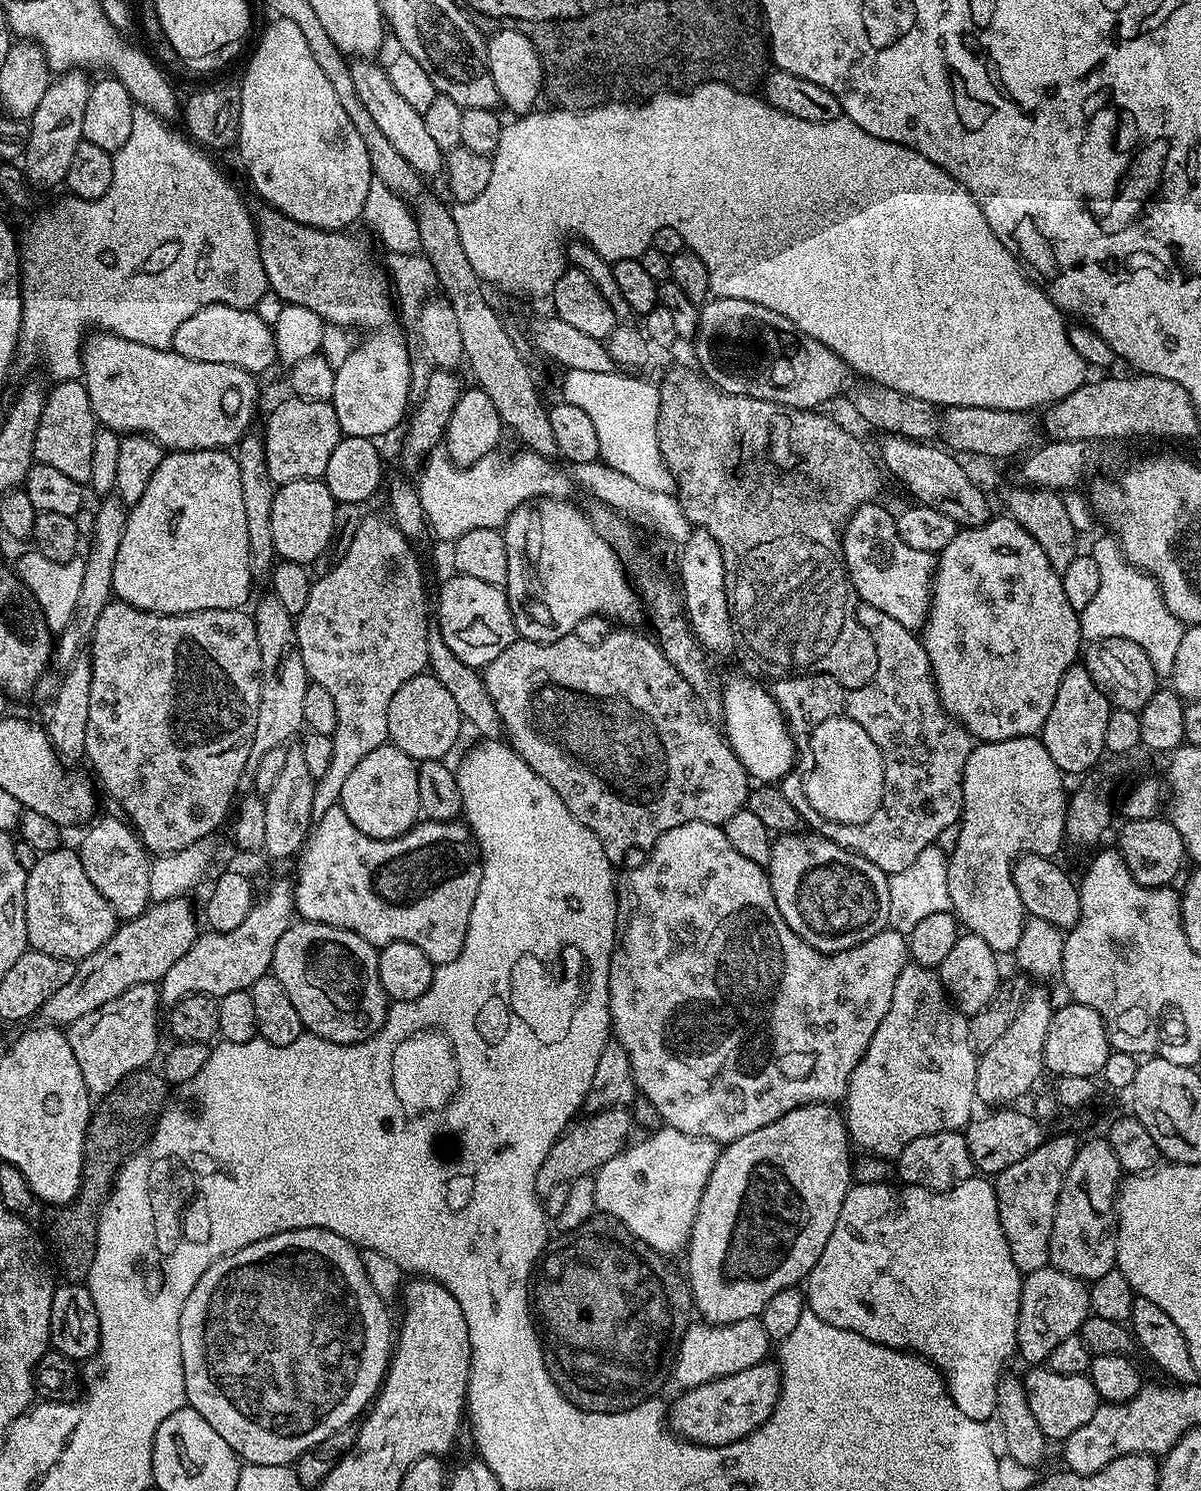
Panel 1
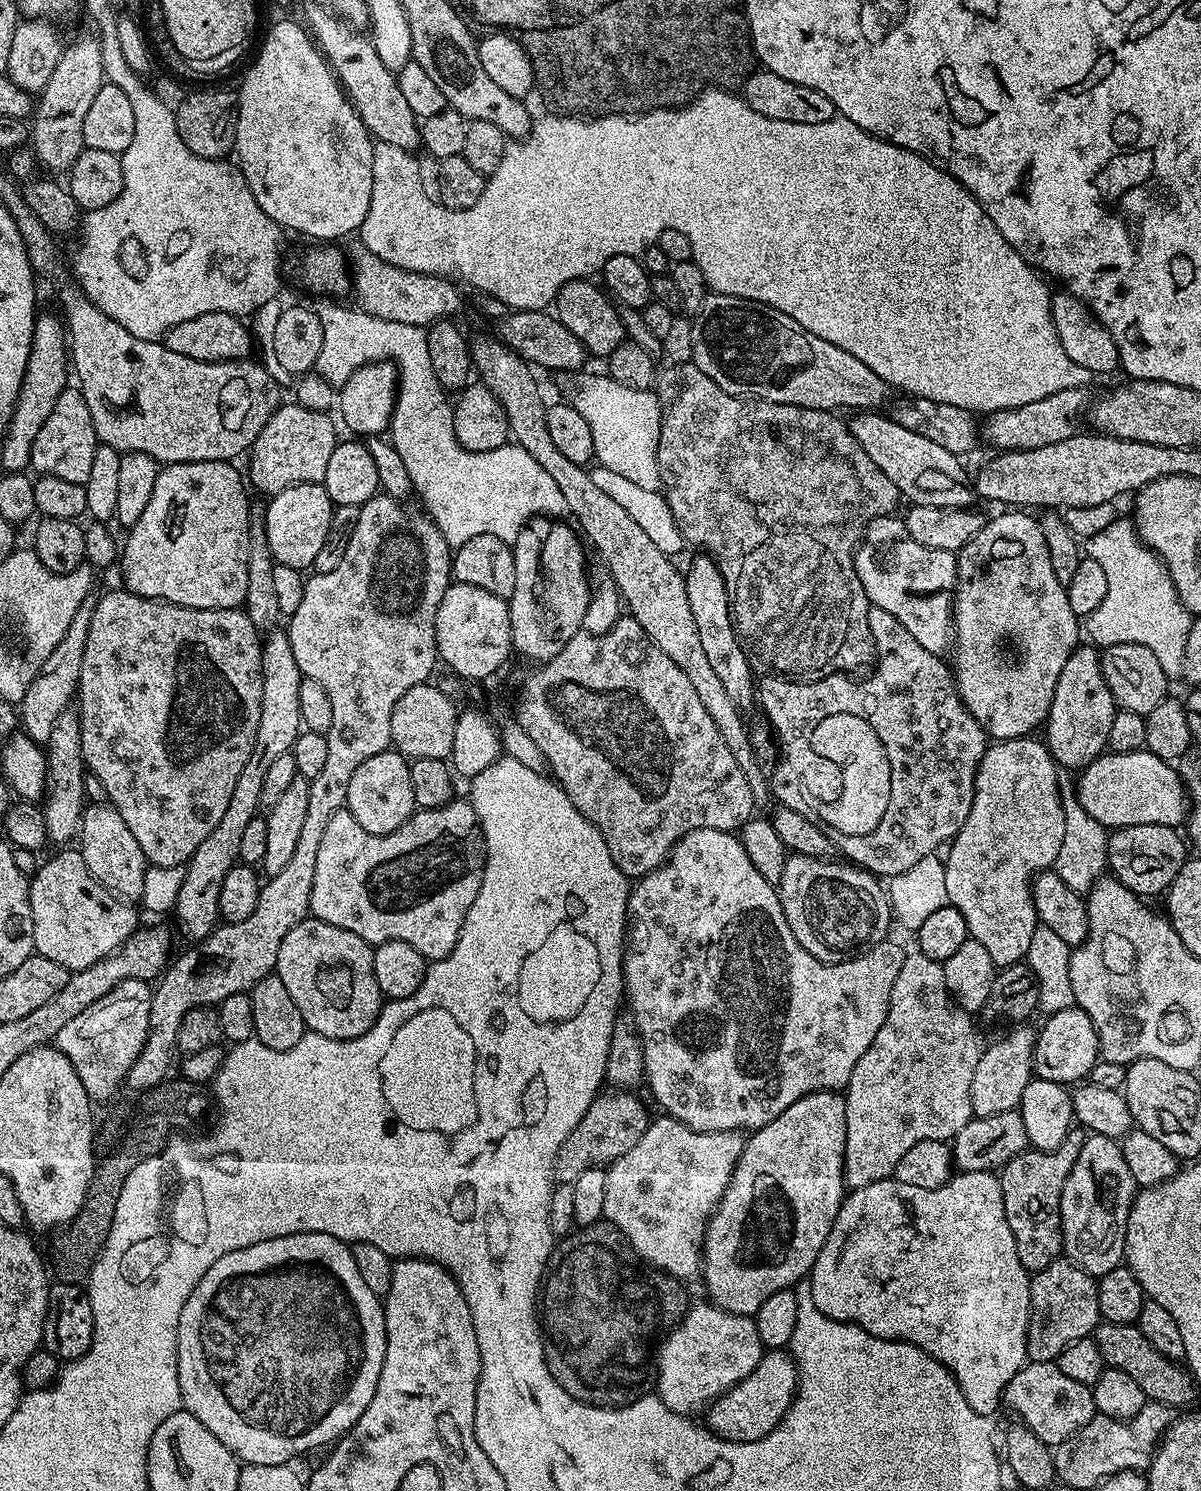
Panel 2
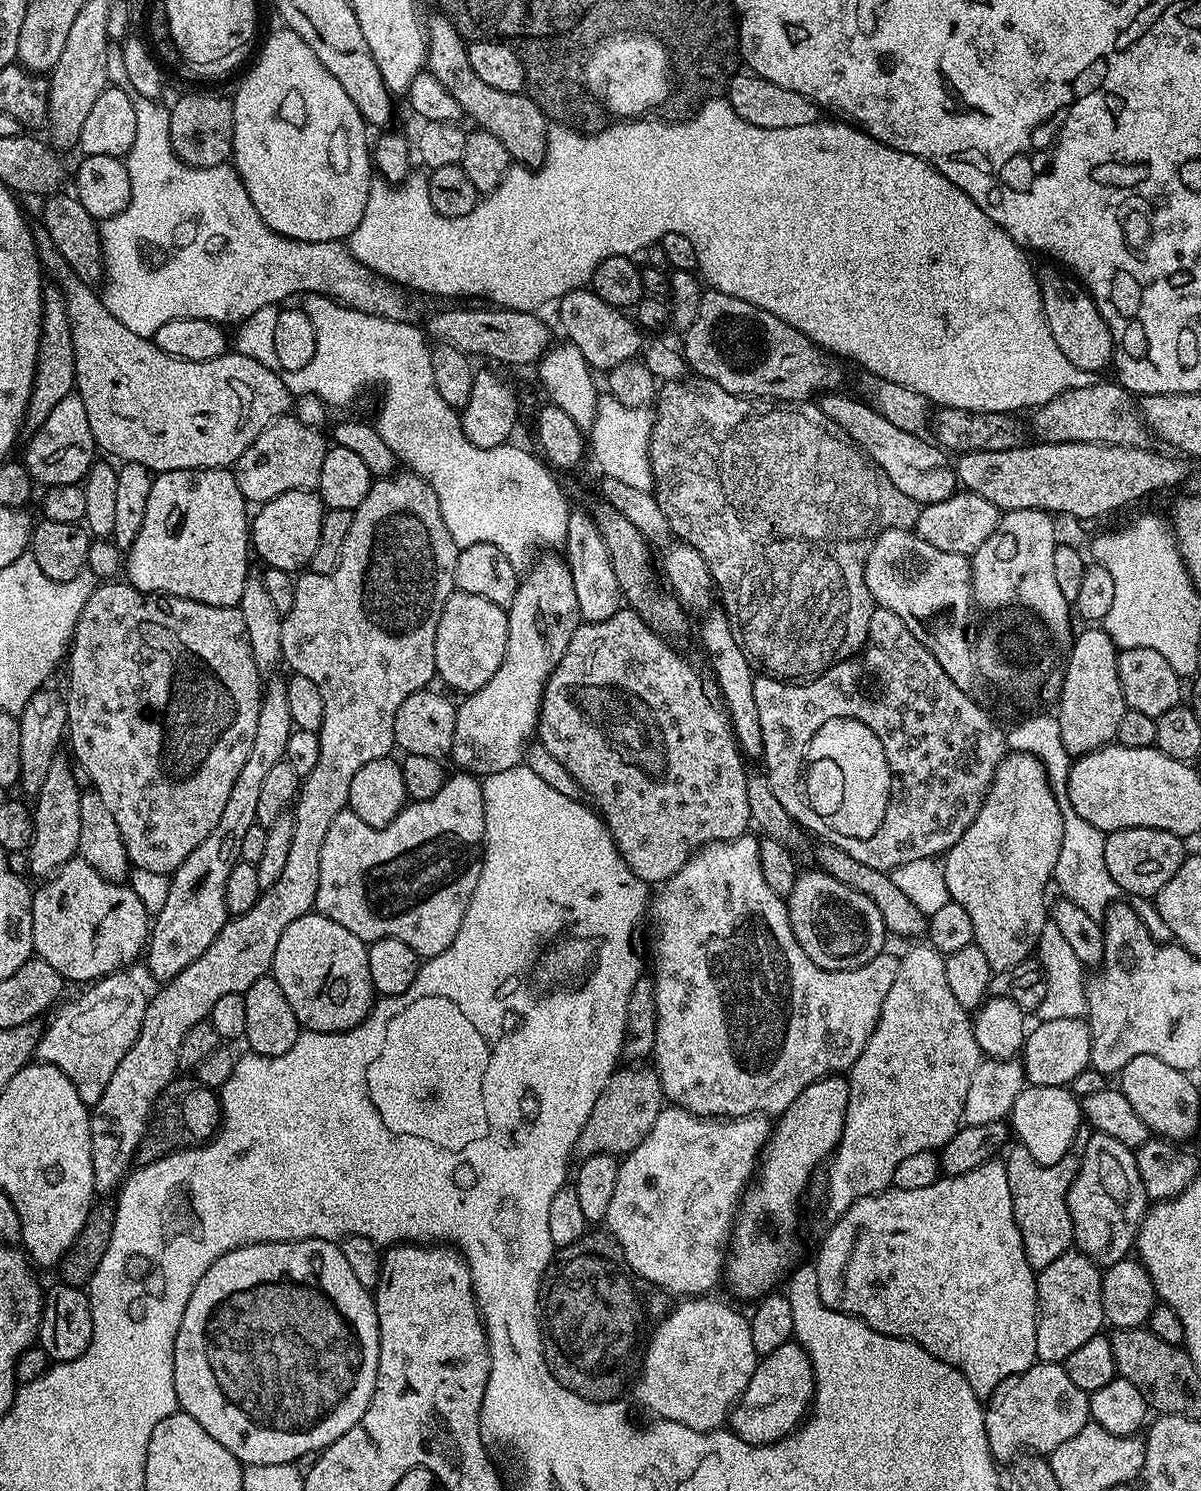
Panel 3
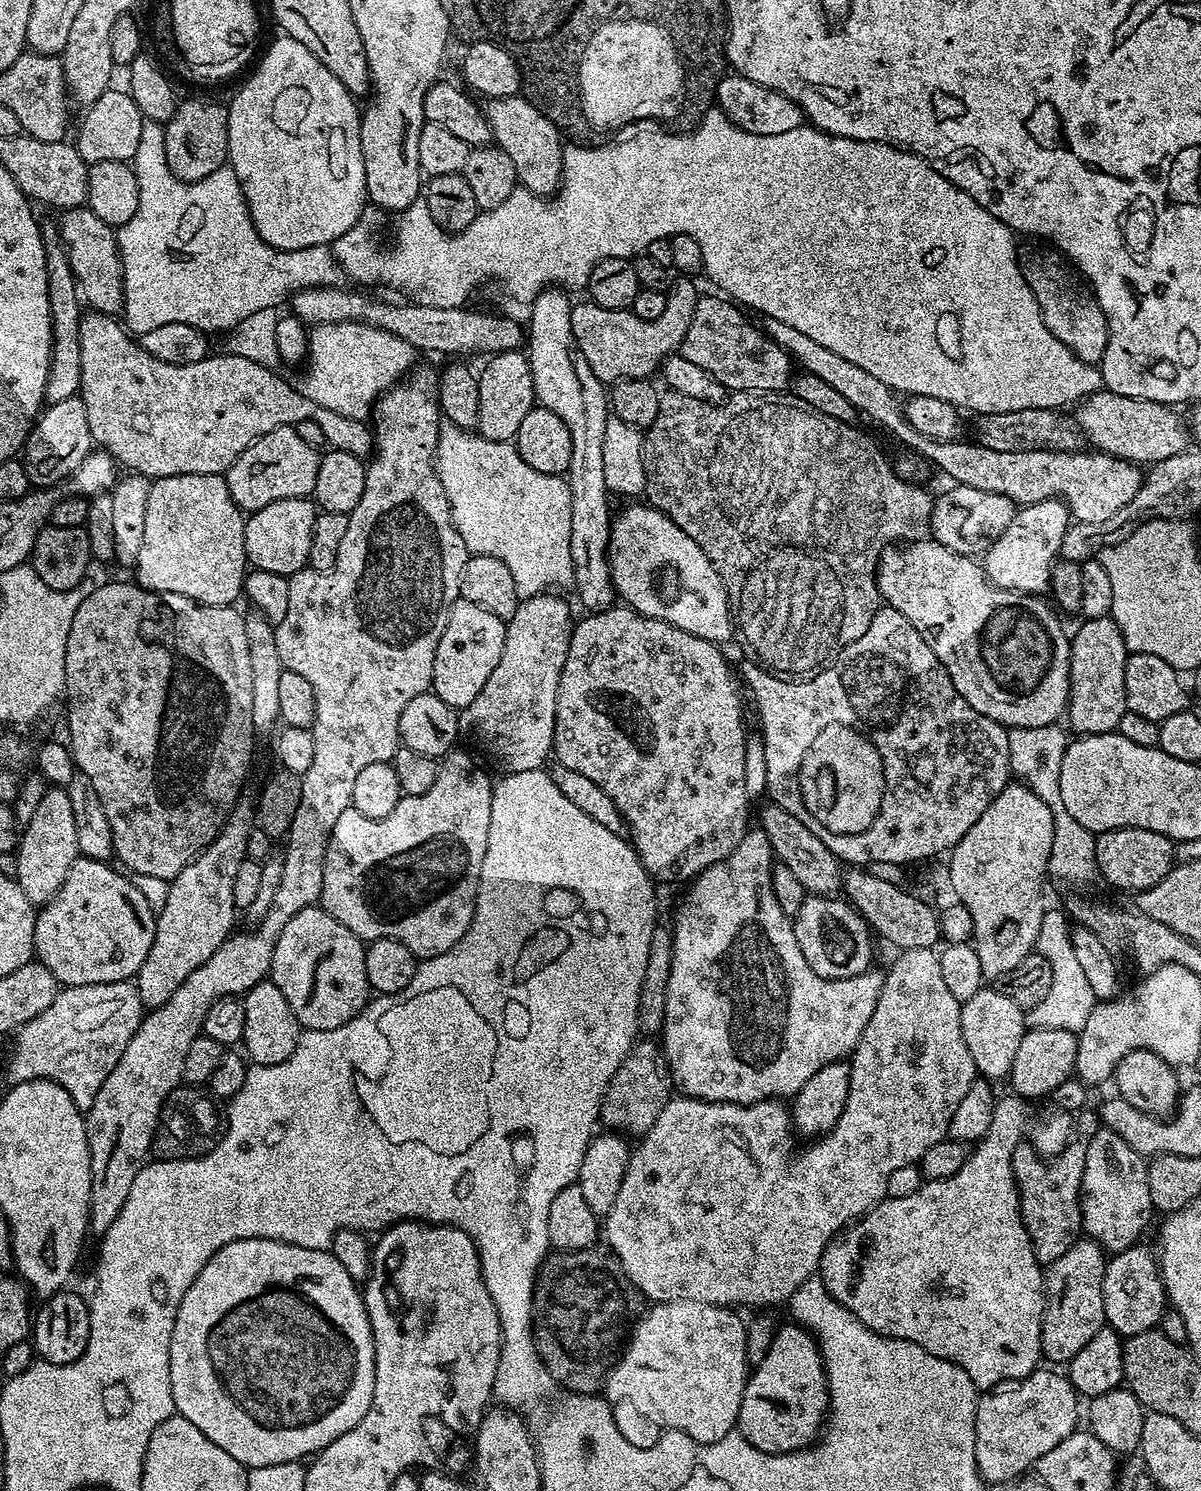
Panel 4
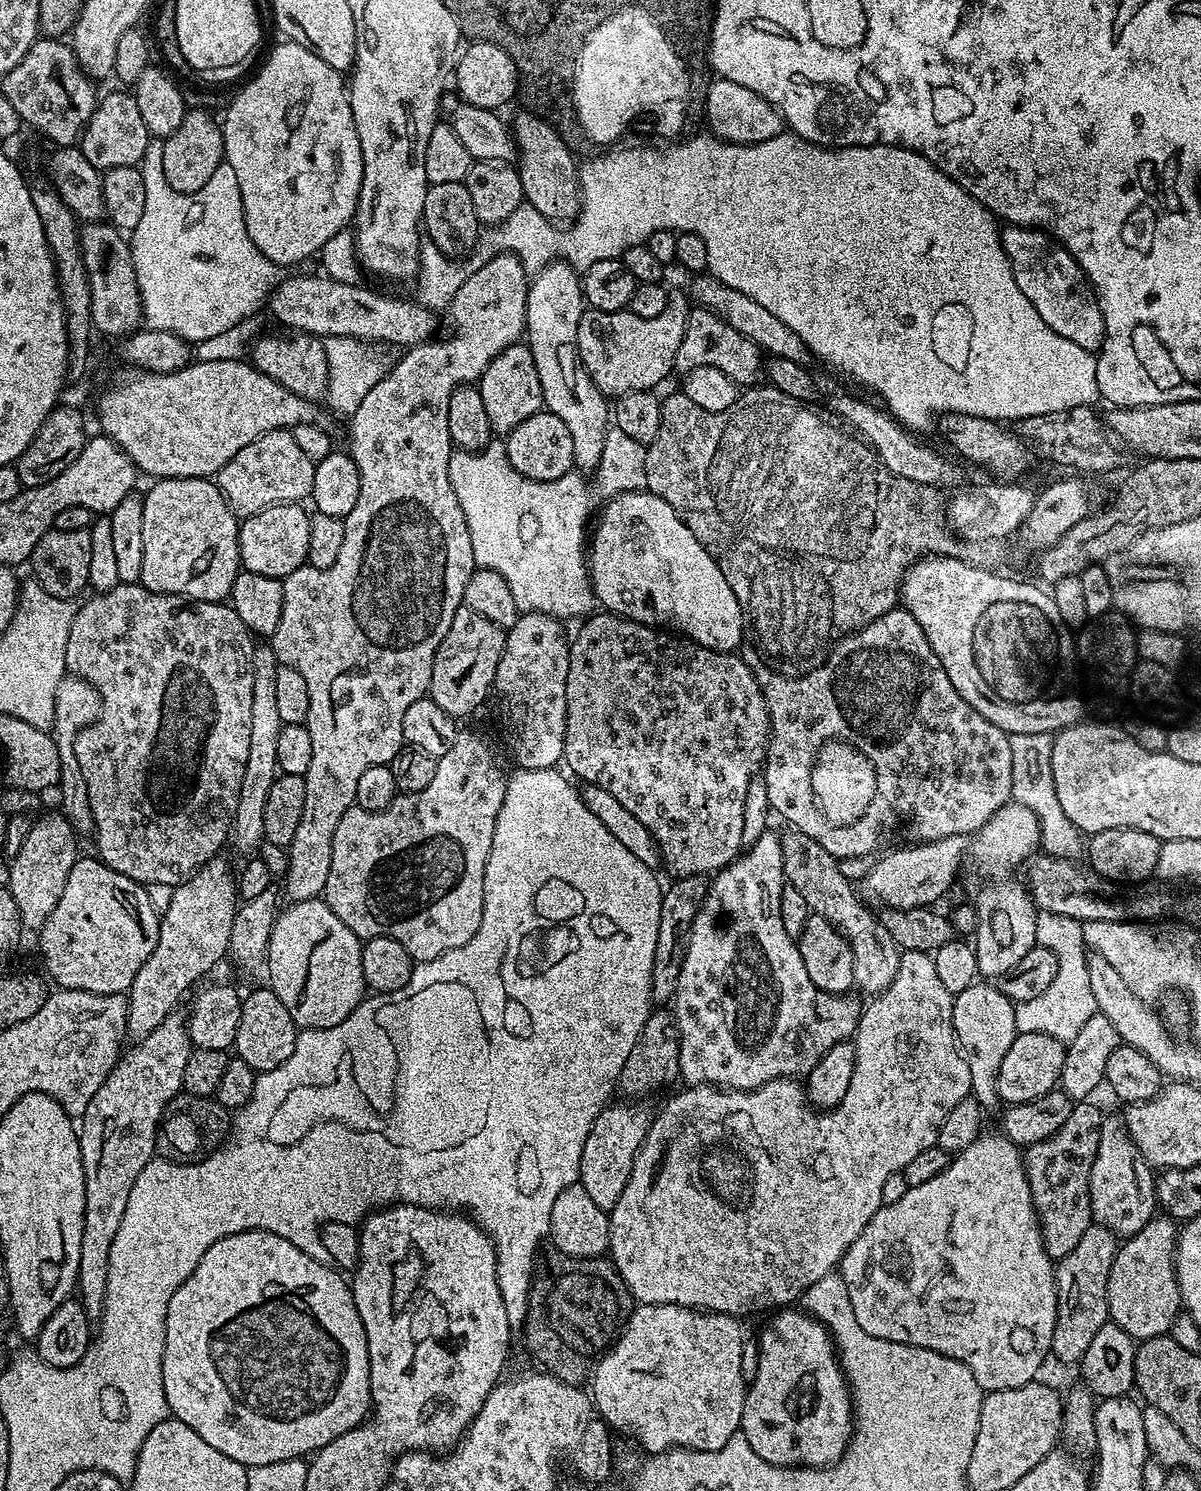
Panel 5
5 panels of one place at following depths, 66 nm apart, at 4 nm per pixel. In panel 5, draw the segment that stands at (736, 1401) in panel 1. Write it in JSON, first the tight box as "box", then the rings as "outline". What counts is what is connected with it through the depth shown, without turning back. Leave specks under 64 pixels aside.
{"box":[740,1306,852,1468],"outline":[[[792,1306],[777,1311],[775,1314],[769,1315],[768,1318],[768,1325],[761,1330],[760,1336],[758,1335],[760,1345],[758,1374],[754,1374],[754,1380],[747,1385],[744,1394],[740,1432],[746,1438],[746,1442],[750,1442],[754,1454],[758,1454],[758,1458],[766,1458],[766,1462],[777,1464],[783,1468],[826,1468],[829,1464],[837,1464],[844,1457],[844,1451],[848,1449],[848,1439],[852,1437],[852,1393],[848,1391],[848,1380],[840,1368],[840,1358],[836,1355],[836,1346],[832,1343],[832,1336],[822,1322],[815,1320],[807,1312],[797,1310]]]}

